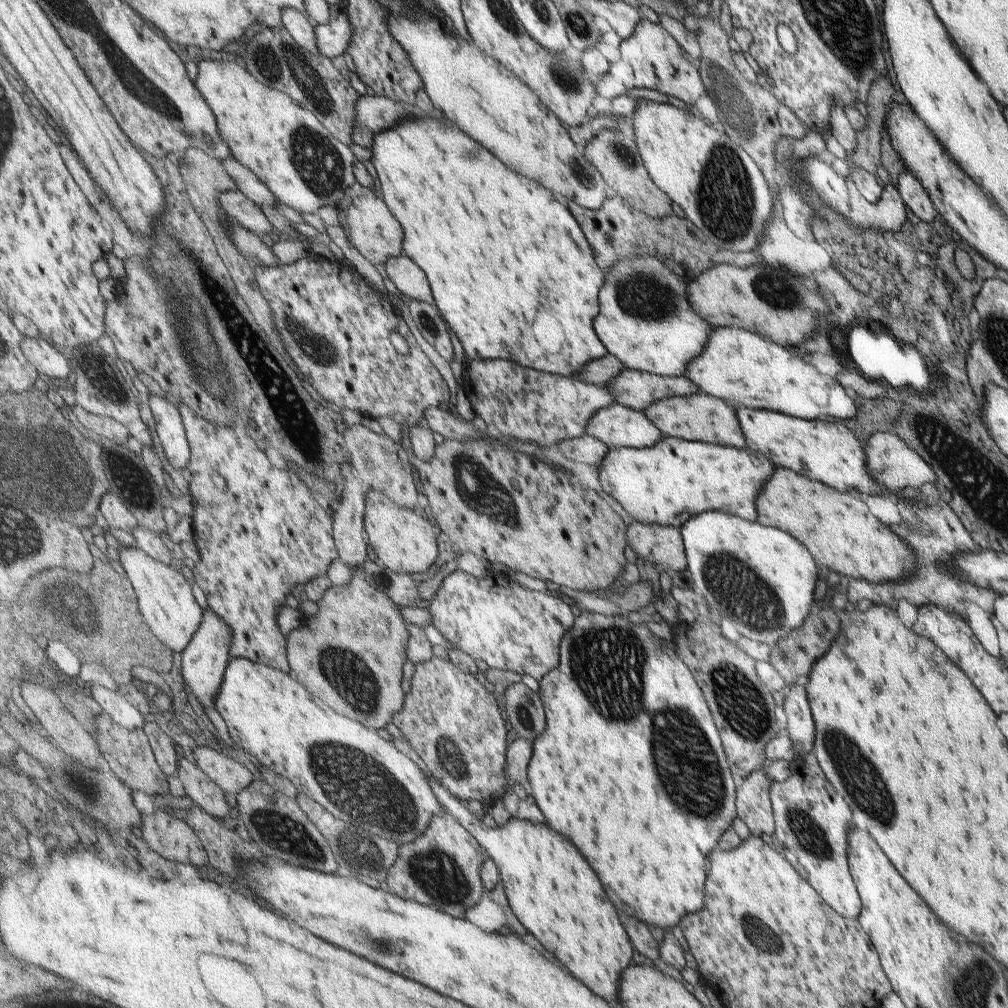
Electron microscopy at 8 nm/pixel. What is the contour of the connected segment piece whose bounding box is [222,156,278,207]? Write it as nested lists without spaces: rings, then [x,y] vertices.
[[[231,156],[222,162],[222,166],[227,174],[236,182],[237,188],[245,193],[258,205],[275,206],[278,200],[274,192],[262,181],[252,170],[241,164],[235,157]]]

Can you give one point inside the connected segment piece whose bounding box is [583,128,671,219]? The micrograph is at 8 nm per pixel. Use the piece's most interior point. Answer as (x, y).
(615, 155)

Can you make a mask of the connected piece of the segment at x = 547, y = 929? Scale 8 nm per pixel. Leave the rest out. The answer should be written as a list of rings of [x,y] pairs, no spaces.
[[[433,776],[433,778],[428,778],[428,781],[432,786],[433,792],[439,797],[440,803],[444,806],[445,812],[453,815],[464,825],[464,827],[480,841],[481,846],[486,850],[488,856],[495,861],[495,864],[500,870],[500,877],[502,878],[501,883],[506,888],[511,908],[514,910],[516,917],[523,922],[523,926],[525,926],[531,934],[535,934],[535,936],[547,946],[547,950],[553,952],[553,954],[555,954],[555,956],[557,956],[581,982],[589,984],[589,988],[593,988],[593,992],[597,992],[597,994],[603,996],[605,1000],[615,1000],[615,998],[619,996],[620,980],[622,979],[623,972],[629,968],[629,962],[631,962],[631,956],[633,956],[633,950],[631,950],[631,944],[629,944],[629,939],[631,937],[627,934],[627,930],[625,930],[625,926],[623,926],[623,922],[621,922],[621,918],[619,918],[619,912],[617,912],[615,904],[613,904],[611,898],[607,896],[607,892],[605,892],[605,888],[603,888],[603,884],[601,884],[597,872],[595,872],[593,866],[587,862],[587,858],[579,852],[579,848],[577,848],[571,840],[567,840],[561,832],[551,830],[551,826],[547,826],[547,824],[533,824],[533,822],[529,822],[529,820],[518,819],[517,817],[511,818],[500,827],[489,828],[489,826],[485,826],[485,824],[481,822],[481,819],[471,814],[465,807],[465,803],[460,801],[439,779]]]

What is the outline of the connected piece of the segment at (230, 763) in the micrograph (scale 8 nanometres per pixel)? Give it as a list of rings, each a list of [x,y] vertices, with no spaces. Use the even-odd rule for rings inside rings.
[[[208,744],[202,747],[195,747],[193,750],[196,764],[201,770],[213,779],[227,794],[237,796],[242,790],[252,785],[252,771],[241,762],[229,758],[227,754],[221,753]]]

